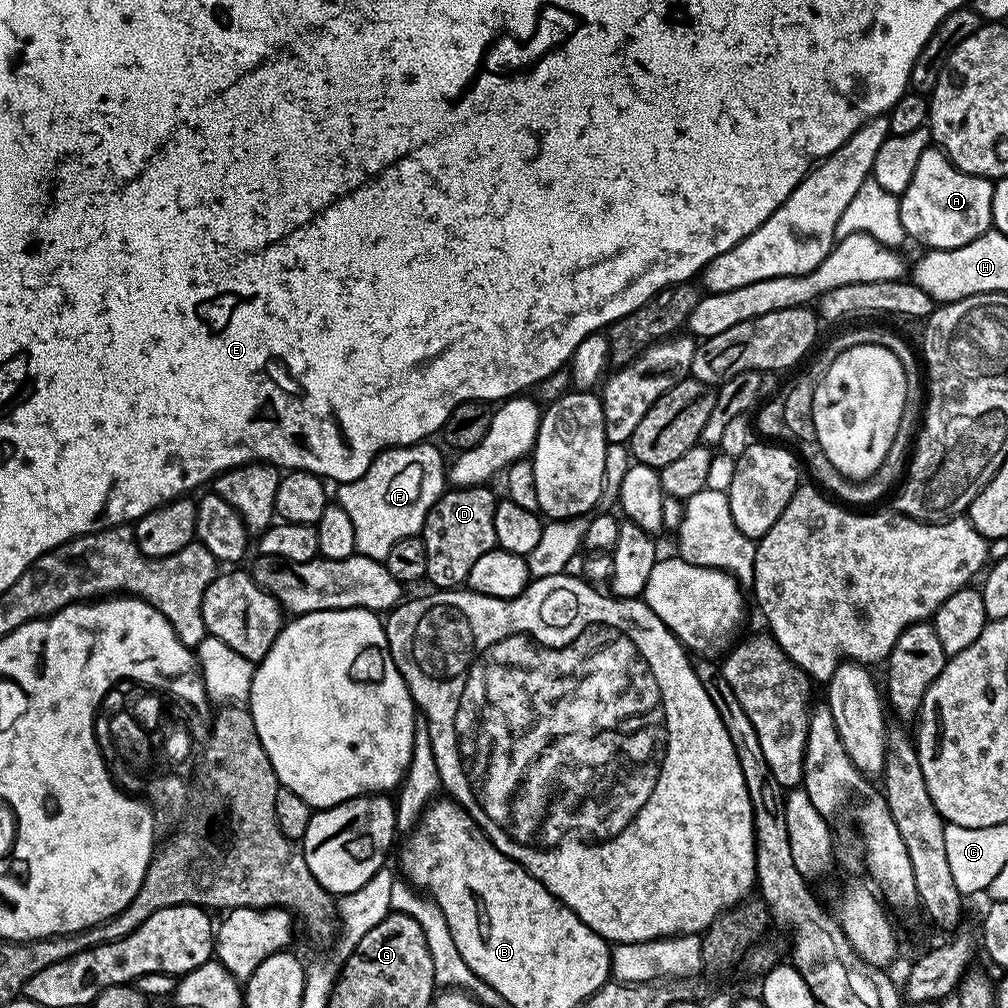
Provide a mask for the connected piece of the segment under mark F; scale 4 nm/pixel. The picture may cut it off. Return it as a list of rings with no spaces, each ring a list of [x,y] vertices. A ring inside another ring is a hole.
[[[432,442],[410,444],[407,448],[385,448],[372,460],[372,465],[358,478],[349,484],[339,485],[334,492],[335,503],[339,504],[346,514],[350,514],[350,522],[354,525],[354,542],[356,552],[371,560],[383,561],[386,554],[394,547],[398,538],[421,535],[426,514],[434,506],[434,502],[446,491],[446,460]]]

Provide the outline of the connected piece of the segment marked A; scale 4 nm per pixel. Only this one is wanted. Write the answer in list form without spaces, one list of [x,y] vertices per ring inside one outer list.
[[[929,146],[922,158],[918,158],[918,170],[910,178],[903,196],[899,197],[901,222],[905,233],[921,240],[925,249],[944,249],[966,246],[992,228],[992,186],[993,181],[986,176],[971,176],[955,168],[948,157],[935,146]]]

